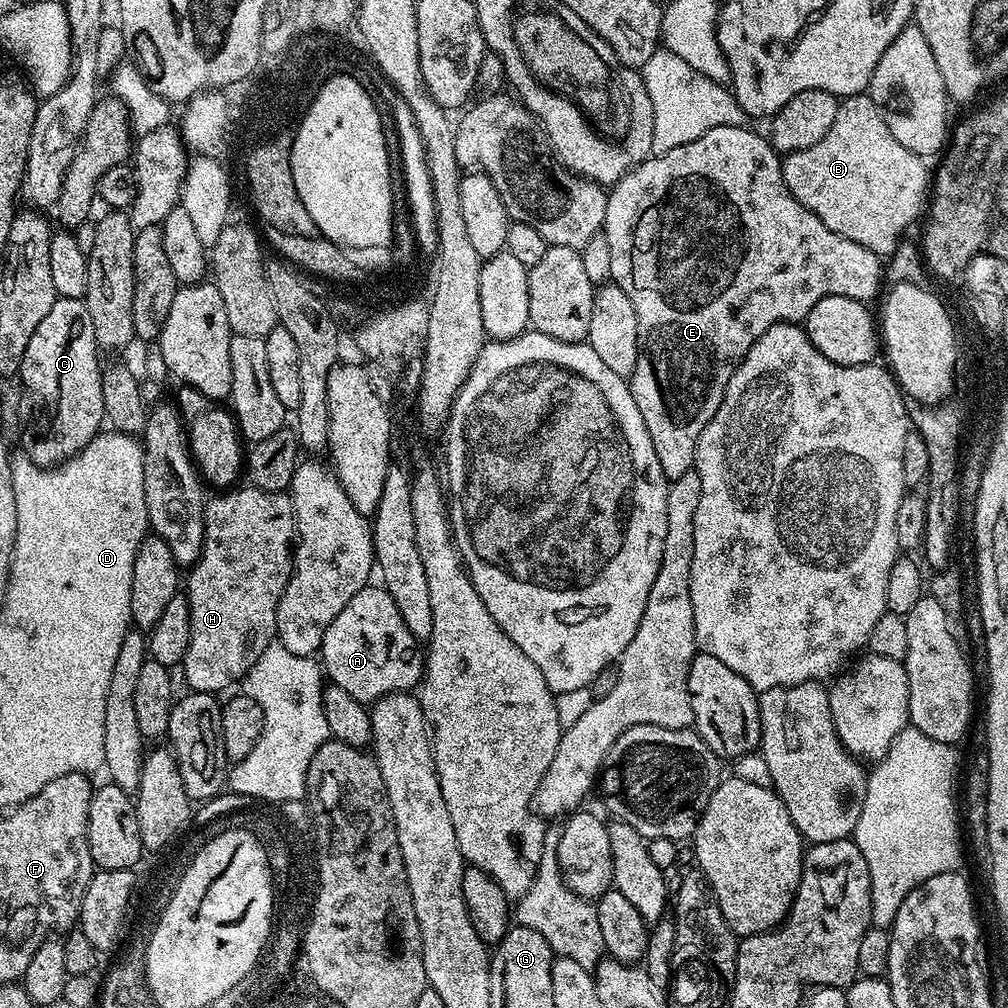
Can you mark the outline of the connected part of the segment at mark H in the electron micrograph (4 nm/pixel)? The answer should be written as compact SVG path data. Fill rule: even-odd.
M251 486L237 487L237 492L229 491L227 494L216 494L216 496L207 501L204 505L204 549L200 551L200 556L195 564L191 565L189 576L186 576L186 595L188 605L190 606L190 646L184 655L182 671L184 671L184 680L187 686L194 692L211 692L220 694L223 688L228 688L232 683L243 681L243 678L262 658L262 650L266 646L274 643L276 634L276 611L278 602L284 593L284 587L288 585L288 577L292 575L292 554L294 551L294 533L296 530L296 512L292 508L292 498L288 492L263 492Z

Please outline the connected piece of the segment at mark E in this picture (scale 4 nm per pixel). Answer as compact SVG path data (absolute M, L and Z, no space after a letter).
M714 126L714 130L706 130L706 134L694 138L694 142L676 144L674 150L649 155L636 168L631 168L617 184L611 185L602 233L610 246L611 283L618 285L626 298L634 302L634 314L638 314L637 345L640 353L630 377L632 397L642 414L642 422L646 422L646 430L650 430L650 442L654 442L654 454L658 454L662 474L670 482L693 471L698 438L702 430L706 430L710 418L714 418L726 394L726 386L736 373L736 365L744 359L750 346L754 346L754 342L770 330L770 326L807 321L812 307L822 302L824 296L845 296L872 302L880 288L881 257L858 246L858 242L850 242L850 238L842 238L842 234L834 234L834 230L827 228L818 214L806 210L806 206L802 206L802 202L798 202L786 186L782 160L776 149L765 137L763 140L758 133L751 132L748 126Z

